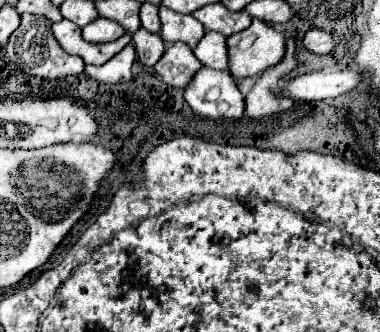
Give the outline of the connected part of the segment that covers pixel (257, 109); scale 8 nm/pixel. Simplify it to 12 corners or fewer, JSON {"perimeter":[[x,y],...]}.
{"perimeter":[[288,39],[284,59],[262,73],[246,95],[252,119],[282,111],[272,95],[278,81],[298,65],[294,41]]}

